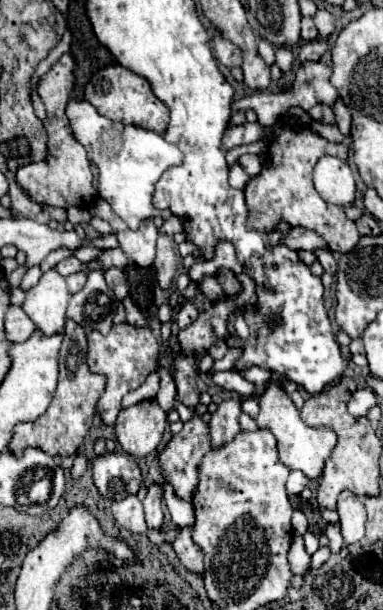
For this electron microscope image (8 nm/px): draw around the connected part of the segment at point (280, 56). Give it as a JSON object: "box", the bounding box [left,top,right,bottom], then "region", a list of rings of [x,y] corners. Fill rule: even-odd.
{"box":[276,48,292,70],"region":[[[276,48],[276,64],[278,64],[278,68],[280,70],[290,70],[290,66],[292,66],[292,52],[290,52],[290,48]]]}

